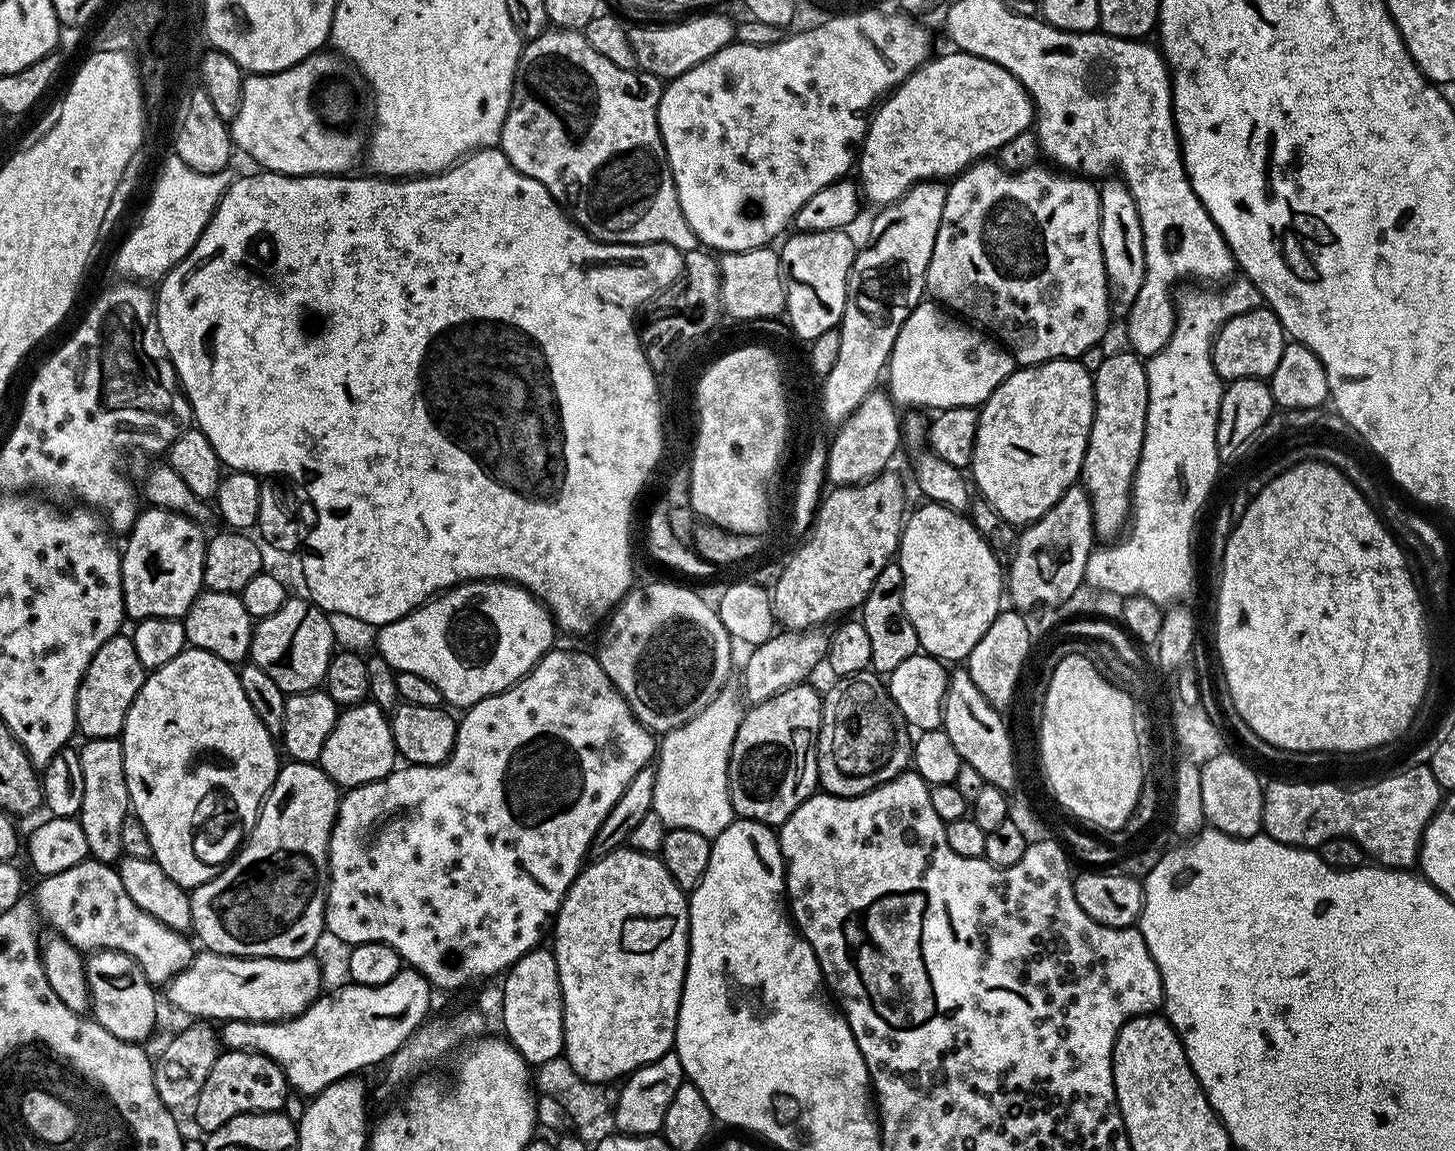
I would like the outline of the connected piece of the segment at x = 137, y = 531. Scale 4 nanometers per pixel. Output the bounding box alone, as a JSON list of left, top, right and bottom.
[120,506,206,622]

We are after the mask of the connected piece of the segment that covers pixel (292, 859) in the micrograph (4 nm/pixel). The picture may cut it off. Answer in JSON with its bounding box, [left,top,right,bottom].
[190,762,342,960]

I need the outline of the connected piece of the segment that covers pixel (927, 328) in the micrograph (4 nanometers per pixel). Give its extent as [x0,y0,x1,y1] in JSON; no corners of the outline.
[886,302,1017,409]

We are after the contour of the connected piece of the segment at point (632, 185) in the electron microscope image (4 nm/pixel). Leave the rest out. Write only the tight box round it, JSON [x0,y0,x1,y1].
[498,27,698,252]

